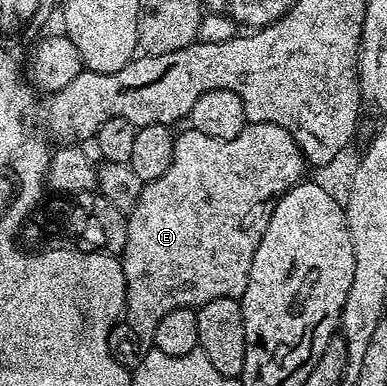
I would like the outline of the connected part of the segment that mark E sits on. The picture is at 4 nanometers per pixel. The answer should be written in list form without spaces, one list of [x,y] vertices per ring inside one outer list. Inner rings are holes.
[[[251,122],[243,128],[240,136],[232,140],[216,140],[212,136],[204,136],[204,132],[196,132],[189,128],[183,130],[183,134],[179,133],[175,137],[172,162],[168,164],[168,170],[164,172],[164,176],[145,183],[140,192],[140,198],[126,214],[126,243],[120,255],[126,285],[124,322],[127,322],[131,332],[146,344],[153,343],[156,324],[160,324],[160,320],[164,320],[164,316],[168,316],[168,312],[176,308],[197,308],[221,298],[241,299],[244,288],[248,288],[248,272],[252,268],[252,256],[256,256],[256,248],[260,248],[260,236],[264,236],[264,228],[268,228],[271,203],[303,181],[305,174],[302,173],[308,170],[307,160],[300,152],[296,140],[292,140],[292,136],[276,124]]]

